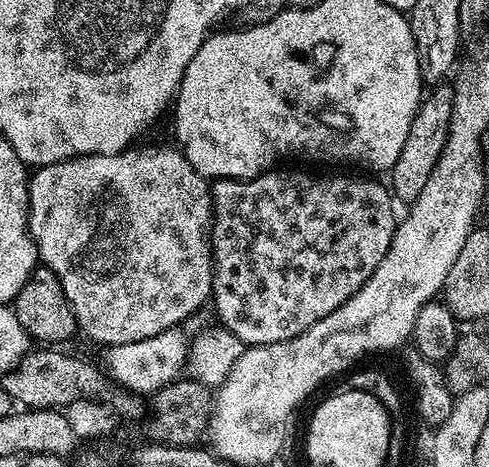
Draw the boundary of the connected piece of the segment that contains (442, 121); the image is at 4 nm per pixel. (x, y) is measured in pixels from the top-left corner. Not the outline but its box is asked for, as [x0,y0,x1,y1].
[391,85,453,205]

